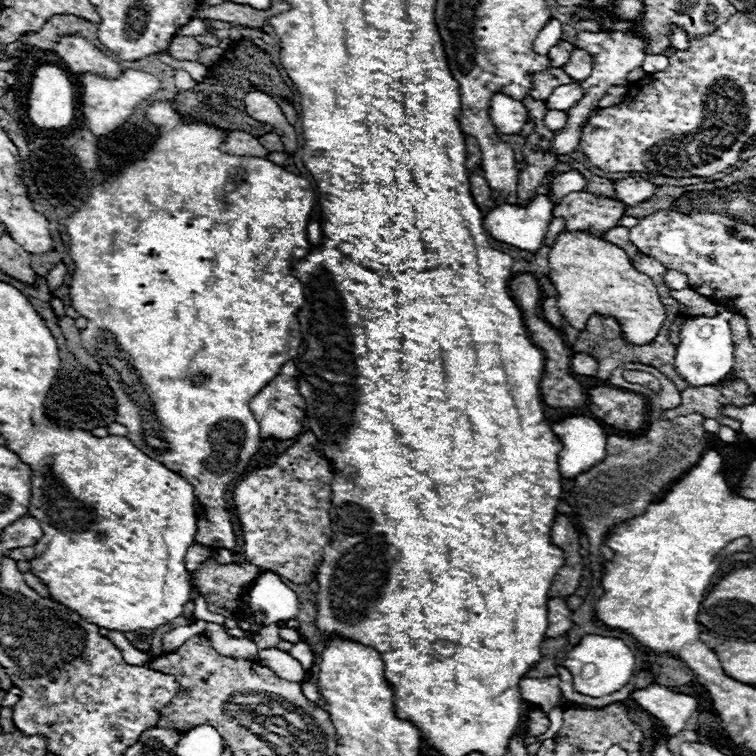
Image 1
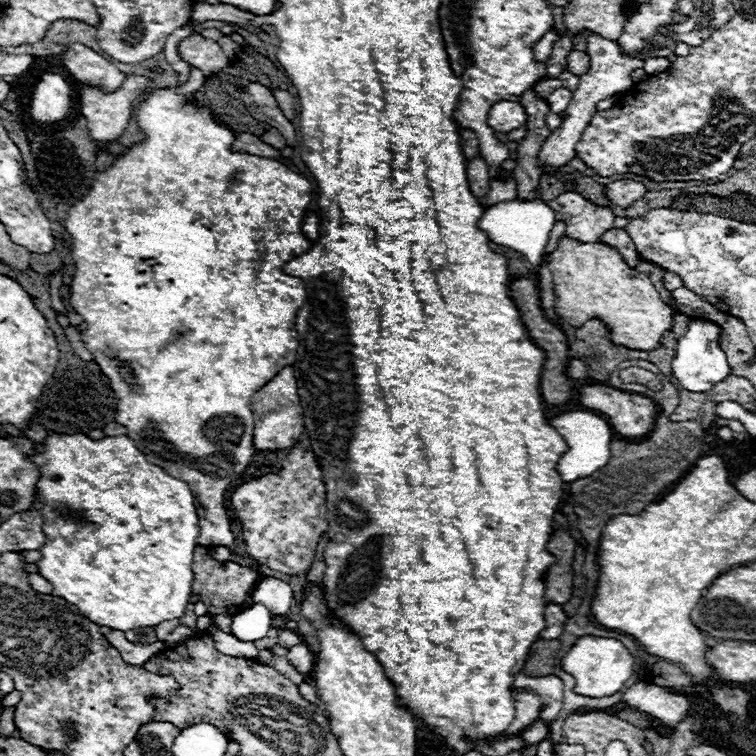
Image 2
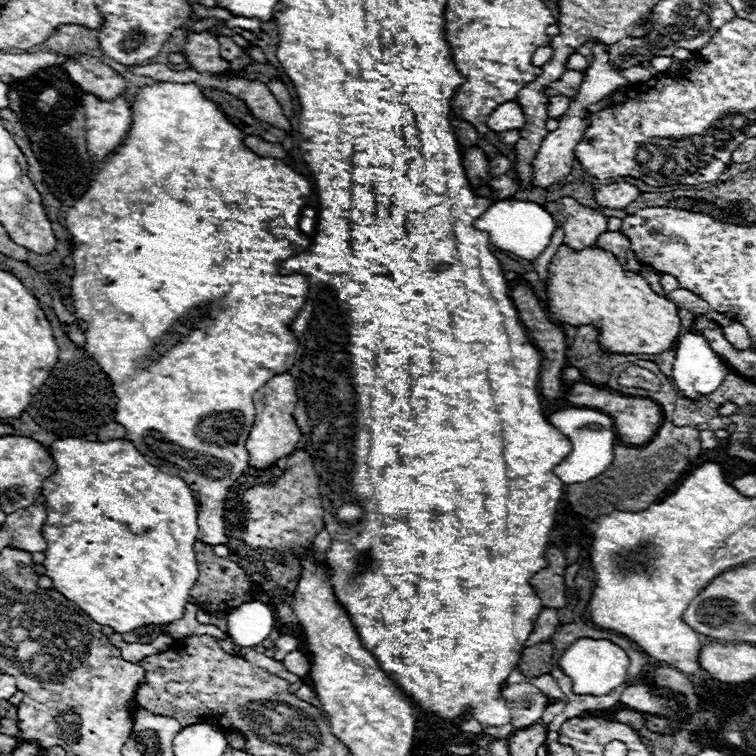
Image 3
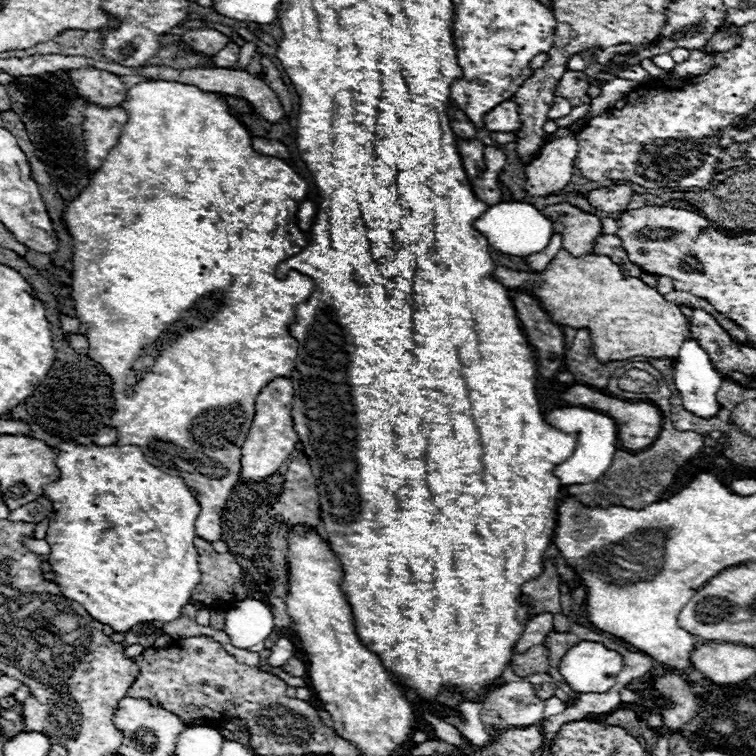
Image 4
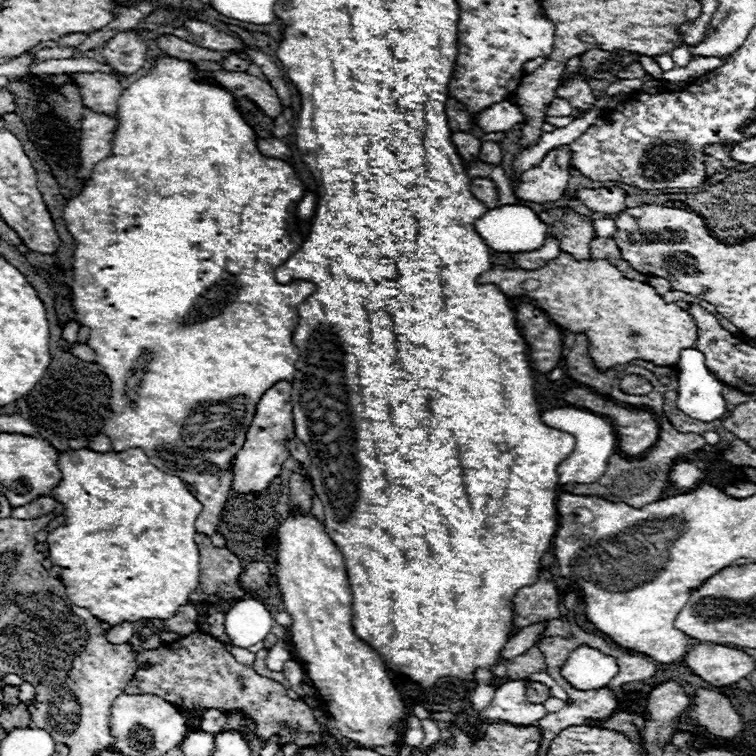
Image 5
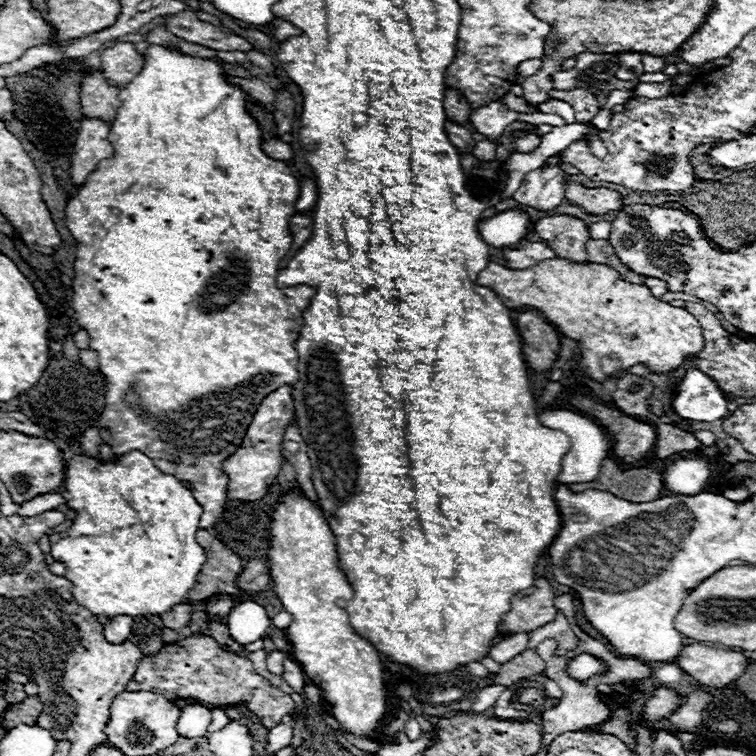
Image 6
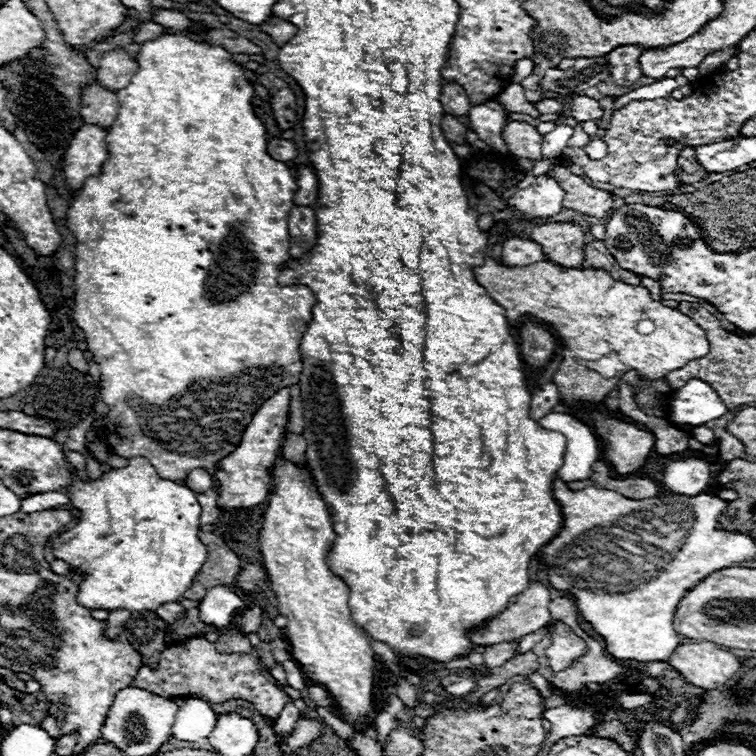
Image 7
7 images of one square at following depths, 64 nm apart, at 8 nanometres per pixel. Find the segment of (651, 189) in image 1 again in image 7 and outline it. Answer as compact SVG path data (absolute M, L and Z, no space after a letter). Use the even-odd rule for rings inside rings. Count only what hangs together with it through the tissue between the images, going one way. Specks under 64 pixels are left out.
M556 166L550 170L550 174L556 176L558 184L564 188L564 208L572 208L576 212L606 218L610 210L614 210L614 196L606 190L598 190L594 186L588 186L580 176L574 176L570 170Z

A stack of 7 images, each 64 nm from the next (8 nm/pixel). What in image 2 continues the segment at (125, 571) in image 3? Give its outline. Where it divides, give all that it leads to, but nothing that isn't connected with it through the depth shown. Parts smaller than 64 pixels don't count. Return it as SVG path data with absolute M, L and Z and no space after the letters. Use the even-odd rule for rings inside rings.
M50 432L42 444L36 444L36 454L30 456L30 460L38 466L40 478L36 482L36 500L34 506L38 508L40 516L44 518L44 546L38 550L42 558L36 562L38 574L46 578L52 584L52 594L64 598L66 602L74 604L88 620L96 622L98 626L108 626L112 630L134 630L134 628L146 628L146 626L156 626L166 620L182 618L186 604L190 602L192 596L192 552L196 548L196 538L198 538L198 514L196 514L196 498L190 490L190 486L168 472L164 472L160 466L150 464L146 456L134 446L134 442L128 436L112 436L112 438L102 438L102 440L92 440L86 434L56 434Z

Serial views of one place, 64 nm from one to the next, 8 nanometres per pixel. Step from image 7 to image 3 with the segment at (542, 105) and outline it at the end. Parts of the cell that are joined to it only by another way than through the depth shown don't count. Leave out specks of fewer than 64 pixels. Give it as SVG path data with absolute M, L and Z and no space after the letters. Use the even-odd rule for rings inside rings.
M562 94L552 96L550 98L550 104L548 104L548 116L552 116L552 118L564 116L564 112L568 110L568 102L570 102L568 96L562 96Z

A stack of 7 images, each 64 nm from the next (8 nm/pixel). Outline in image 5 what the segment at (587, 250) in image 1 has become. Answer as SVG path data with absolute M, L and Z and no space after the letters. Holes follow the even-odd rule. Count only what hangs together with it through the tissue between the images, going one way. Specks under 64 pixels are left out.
M560 252L556 260L550 260L540 270L510 270L504 266L492 266L480 276L480 284L496 284L508 298L528 298L540 310L548 314L552 322L570 332L584 332L590 340L590 358L600 370L606 370L614 364L626 364L634 358L654 362L658 366L670 366L678 362L682 348L692 348L696 344L696 322L676 304L664 302L656 290L644 282L624 278L622 272L612 266L608 260L574 260L570 254ZM526 280L538 280L534 290L526 290Z

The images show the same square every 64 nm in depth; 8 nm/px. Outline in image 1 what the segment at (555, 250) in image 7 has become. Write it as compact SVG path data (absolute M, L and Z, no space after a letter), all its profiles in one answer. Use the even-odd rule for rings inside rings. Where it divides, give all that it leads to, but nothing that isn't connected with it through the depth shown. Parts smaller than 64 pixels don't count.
M572 192L554 208L554 216L562 216L568 230L590 230L594 234L618 226L624 212L626 206L620 200L590 192Z

